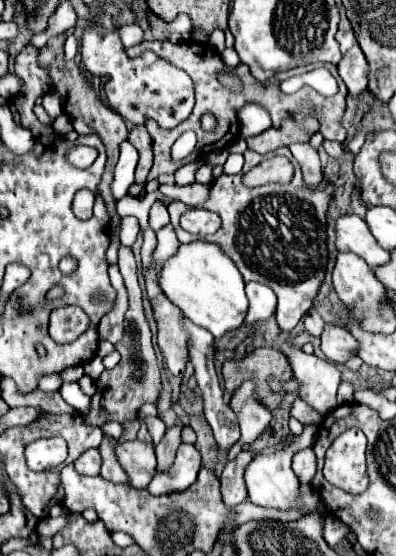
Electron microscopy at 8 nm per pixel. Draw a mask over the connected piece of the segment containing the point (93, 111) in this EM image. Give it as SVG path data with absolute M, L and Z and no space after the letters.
M60 34L60 36L54 36L52 38L52 44L48 44L46 48L42 48L42 52L48 50L48 54L54 54L56 60L58 60L58 68L60 70L54 70L56 76L50 76L52 82L54 82L54 90L60 94L60 100L62 100L62 108L64 108L64 114L70 118L74 130L78 134L98 134L106 146L106 154L108 154L108 160L106 160L106 168L104 168L104 174L102 174L102 180L100 180L100 186L98 186L98 194L104 198L106 206L108 206L108 212L112 216L112 228L120 222L118 214L116 214L116 208L114 208L114 198L110 194L110 182L112 182L112 174L114 174L114 166L116 166L116 160L118 160L118 146L120 142L126 140L128 136L128 128L126 128L126 122L124 118L120 118L120 114L116 114L116 110L112 110L108 104L104 104L98 94L94 92L92 88L92 82L84 76L84 70L80 70L80 64L76 60L68 60L64 62L62 58L62 46L64 46L64 40L66 40L66 34Z

